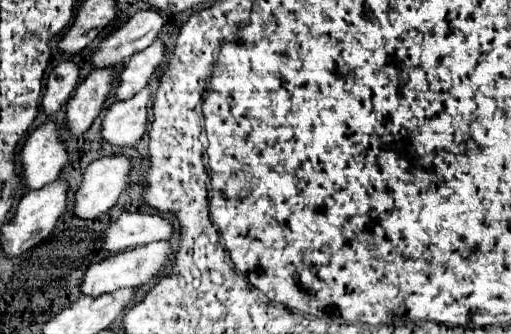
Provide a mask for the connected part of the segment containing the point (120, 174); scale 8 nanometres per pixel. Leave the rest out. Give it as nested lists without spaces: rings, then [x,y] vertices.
[[[129,154],[103,156],[91,162],[77,190],[73,214],[79,218],[97,218],[111,210],[119,196],[127,192],[131,170],[133,158]]]

